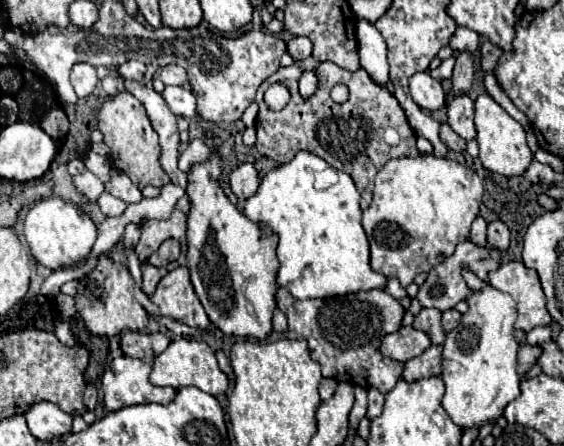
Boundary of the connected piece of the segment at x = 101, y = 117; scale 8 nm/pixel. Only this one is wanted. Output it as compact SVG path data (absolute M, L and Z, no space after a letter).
M121 91L115 97L109 97L99 113L97 113L97 129L103 133L103 143L111 149L109 161L115 169L123 171L139 189L145 185L163 187L169 183L167 173L159 165L159 143L157 133L153 131L147 111L139 99L135 99L131 93Z

